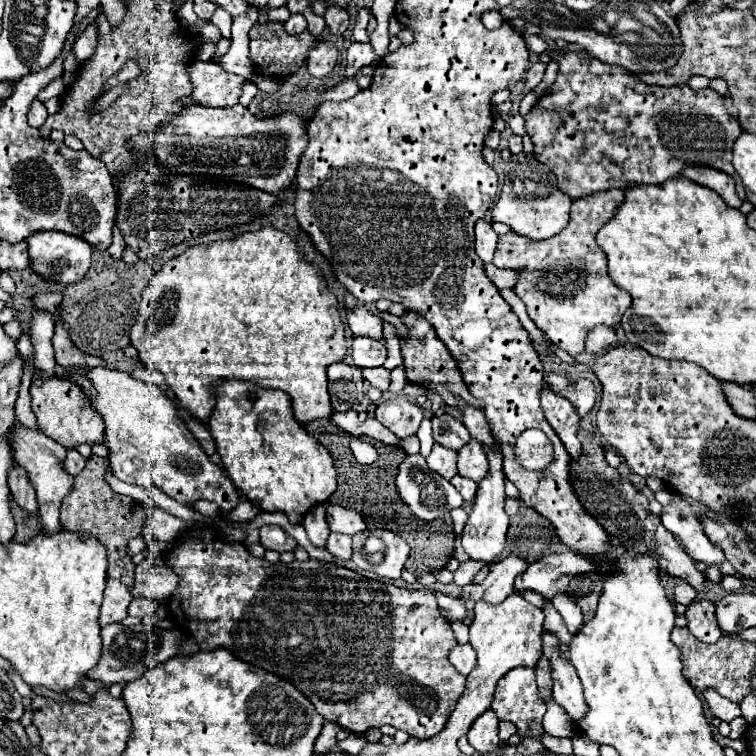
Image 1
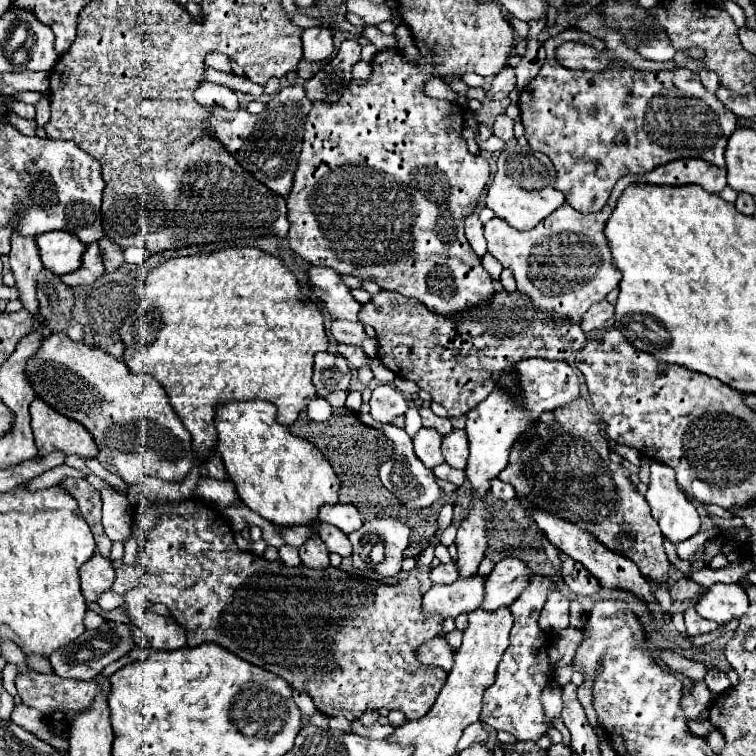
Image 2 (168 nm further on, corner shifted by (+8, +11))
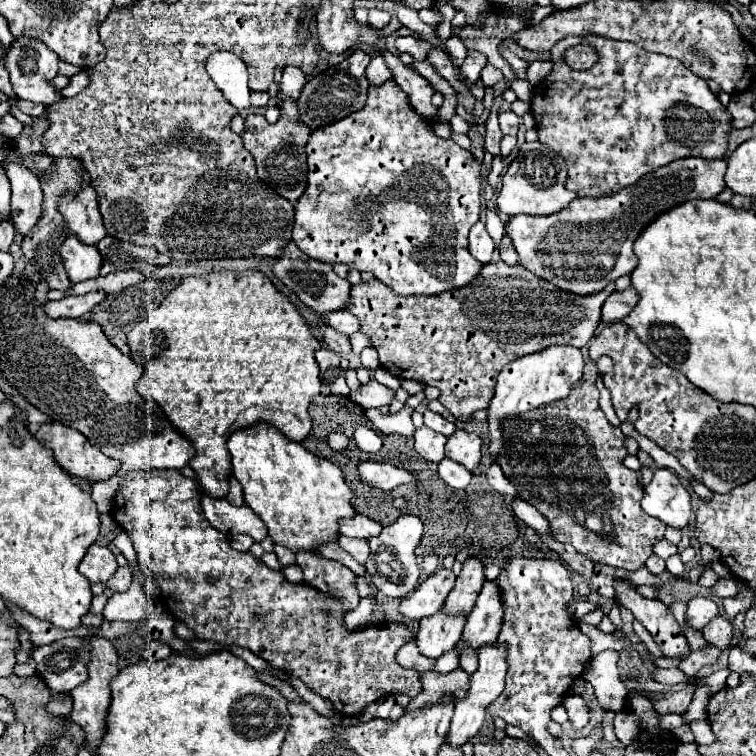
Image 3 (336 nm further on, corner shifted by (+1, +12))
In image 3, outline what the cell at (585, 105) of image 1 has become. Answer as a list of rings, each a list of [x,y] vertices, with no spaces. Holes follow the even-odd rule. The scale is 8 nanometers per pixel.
[[[568,36],[550,50],[552,72],[542,84],[534,86],[530,110],[536,120],[538,142],[558,152],[566,166],[566,188],[580,198],[612,196],[622,188],[638,182],[648,172],[680,158],[724,158],[728,152],[730,116],[706,80],[690,72],[674,58],[652,54],[632,42],[618,42],[604,36]],[[576,44],[592,44],[598,48],[598,64],[586,72],[574,72],[564,64],[564,50]]]

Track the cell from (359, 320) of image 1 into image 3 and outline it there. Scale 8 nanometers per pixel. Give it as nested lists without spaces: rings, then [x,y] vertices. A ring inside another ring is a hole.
[[[290,242],[284,250],[284,254],[278,258],[278,262],[272,266],[274,274],[288,286],[292,288],[298,298],[314,308],[316,312],[320,314],[328,314],[328,312],[336,312],[336,310],[342,310],[350,298],[350,282],[344,280],[344,278],[338,278],[334,272],[332,272],[332,266],[330,264],[322,264],[320,260],[312,260],[308,258],[294,242]]]

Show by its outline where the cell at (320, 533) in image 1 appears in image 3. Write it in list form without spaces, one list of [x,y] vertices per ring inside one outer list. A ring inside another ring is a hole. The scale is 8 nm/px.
[[[298,552],[296,560],[304,572],[304,582],[330,594],[342,598],[344,610],[356,608],[360,596],[354,586],[354,574],[344,564],[336,560],[326,560],[318,552]]]

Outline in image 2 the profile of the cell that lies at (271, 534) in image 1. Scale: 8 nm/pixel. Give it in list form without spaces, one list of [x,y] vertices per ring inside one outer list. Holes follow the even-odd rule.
[[[291,527],[291,529],[283,529],[281,535],[287,545],[301,547],[305,541],[309,541],[313,537],[313,531],[309,527]]]

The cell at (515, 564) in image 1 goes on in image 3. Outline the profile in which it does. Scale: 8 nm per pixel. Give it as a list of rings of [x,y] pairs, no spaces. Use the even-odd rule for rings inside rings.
[[[442,610],[426,620],[420,620],[420,628],[416,632],[416,644],[420,652],[428,658],[440,658],[440,654],[456,646],[464,624],[466,616],[446,616]]]

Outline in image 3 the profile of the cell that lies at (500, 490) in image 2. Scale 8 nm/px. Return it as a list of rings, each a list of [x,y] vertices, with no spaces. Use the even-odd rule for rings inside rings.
[[[492,464],[492,466],[488,468],[486,478],[488,478],[490,486],[492,486],[498,494],[502,494],[502,496],[512,496],[512,498],[516,496],[516,488],[508,482],[508,478],[502,474],[502,470],[500,470],[498,464]]]

